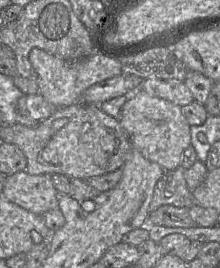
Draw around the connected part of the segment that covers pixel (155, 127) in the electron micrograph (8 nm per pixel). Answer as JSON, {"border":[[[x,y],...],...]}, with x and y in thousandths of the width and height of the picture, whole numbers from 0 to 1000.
{"border":[[[627,332],[577,362],[541,437],[600,552],[668,597],[723,612],[750,638],[823,623],[832,567],[868,541],[864,466],[823,399]]]}

